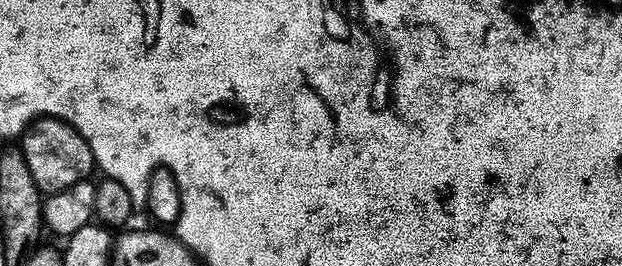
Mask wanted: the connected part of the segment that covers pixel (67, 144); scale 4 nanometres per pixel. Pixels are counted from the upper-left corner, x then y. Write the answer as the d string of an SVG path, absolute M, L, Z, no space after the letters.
M47 117L35 120L24 132L18 143L19 150L24 156L26 165L30 165L30 174L34 176L34 181L40 187L41 192L51 193L54 191L65 191L67 187L72 187L76 183L85 182L89 178L88 175L94 171L96 162L90 153L90 145L86 145L86 141L78 132L74 130L68 123L63 123L60 119L49 119Z

